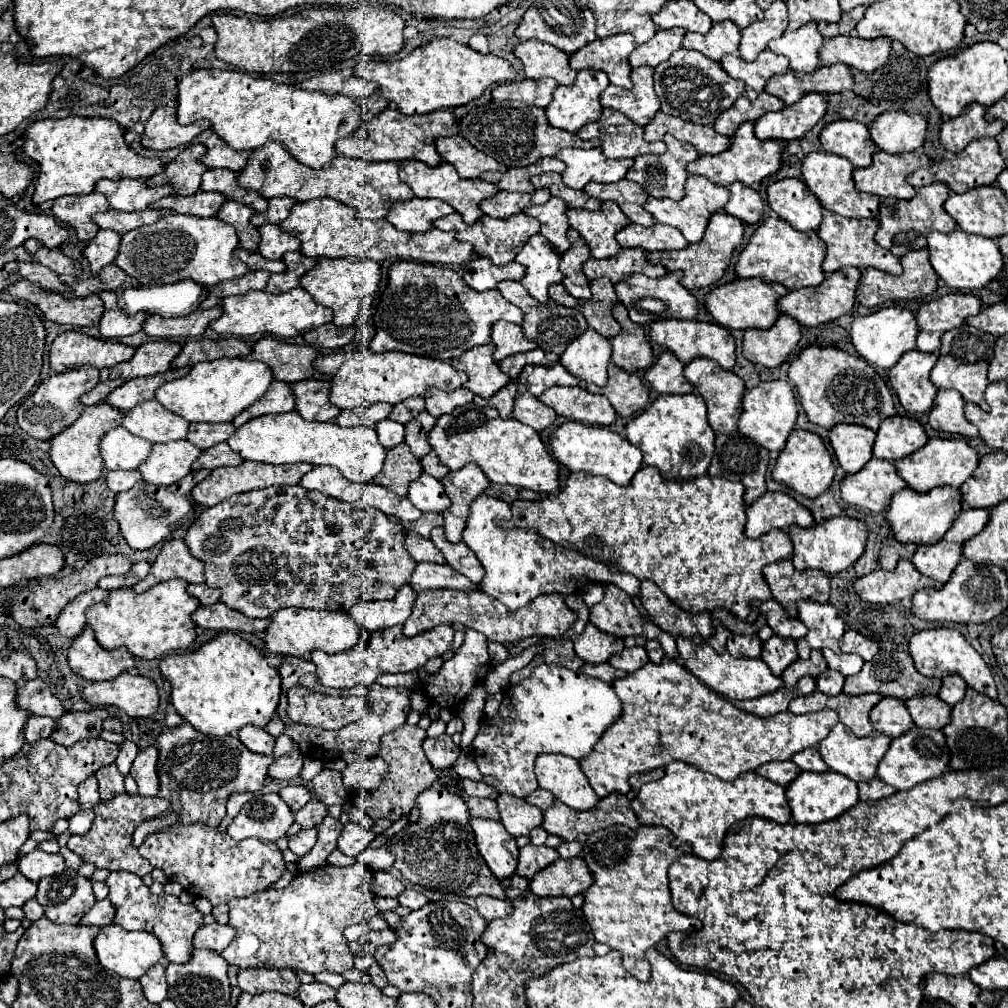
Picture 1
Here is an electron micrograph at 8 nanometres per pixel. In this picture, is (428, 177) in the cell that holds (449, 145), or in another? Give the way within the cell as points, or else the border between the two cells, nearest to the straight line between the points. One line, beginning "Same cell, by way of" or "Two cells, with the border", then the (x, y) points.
Two cells, with the border (443, 161), (452, 164), (455, 171), (462, 178), (476, 179), (480, 177)

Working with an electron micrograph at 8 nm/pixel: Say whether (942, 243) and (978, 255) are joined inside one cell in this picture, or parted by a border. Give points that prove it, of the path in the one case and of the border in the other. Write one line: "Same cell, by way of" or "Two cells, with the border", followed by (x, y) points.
Same cell, by way of (961, 245)

